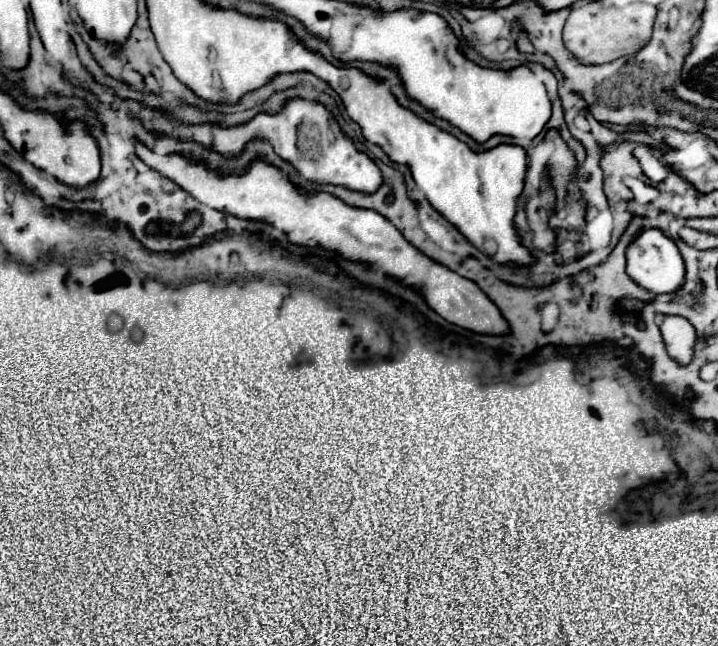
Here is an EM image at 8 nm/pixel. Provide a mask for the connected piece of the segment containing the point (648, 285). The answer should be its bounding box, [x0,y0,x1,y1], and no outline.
[627,229,685,293]

